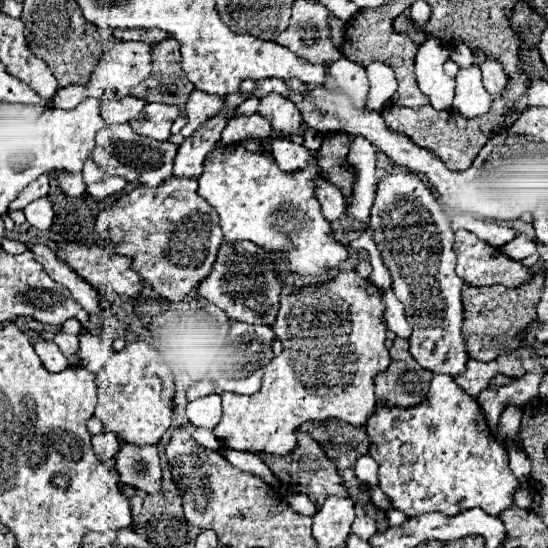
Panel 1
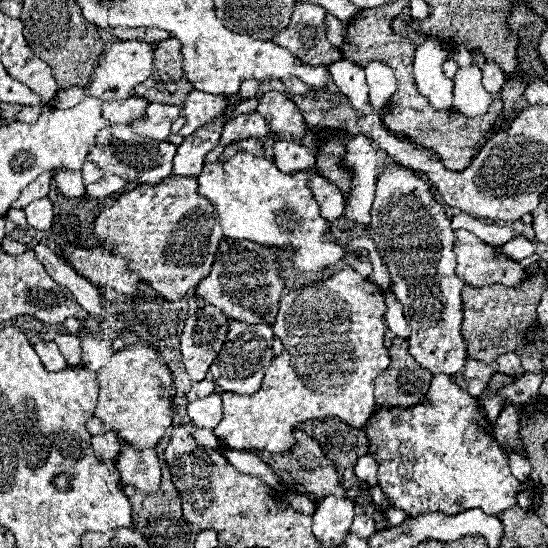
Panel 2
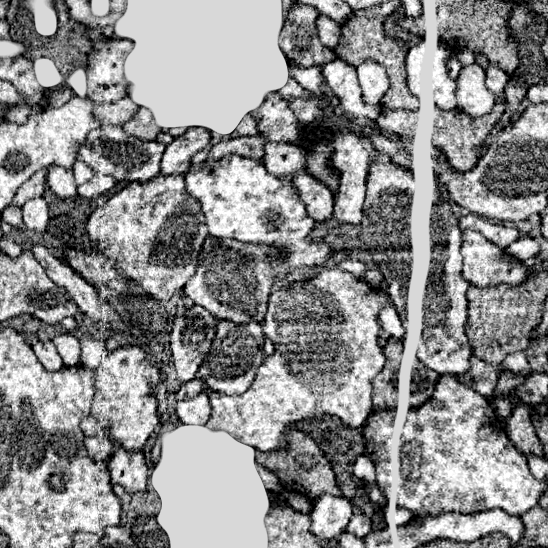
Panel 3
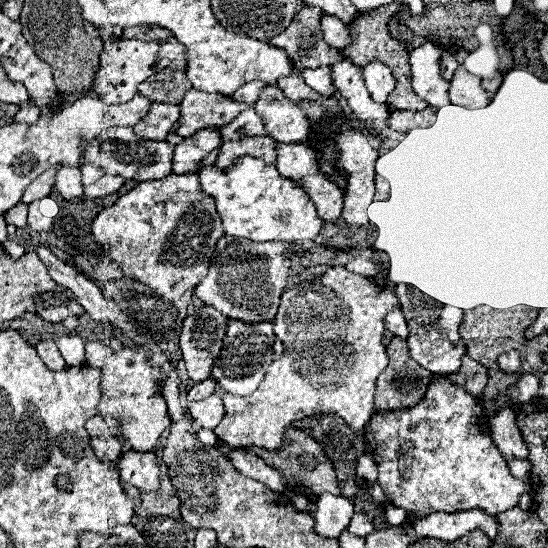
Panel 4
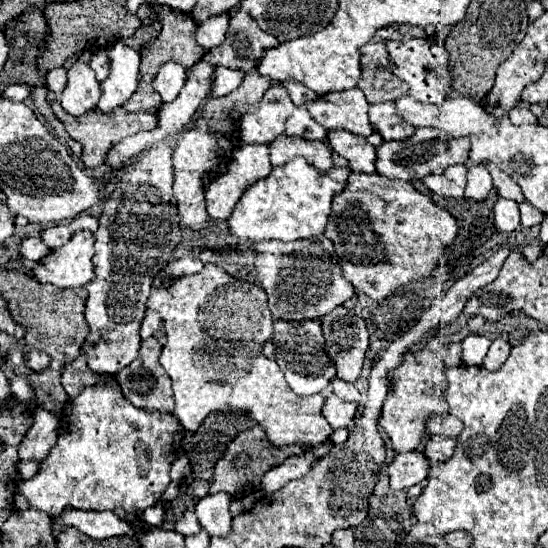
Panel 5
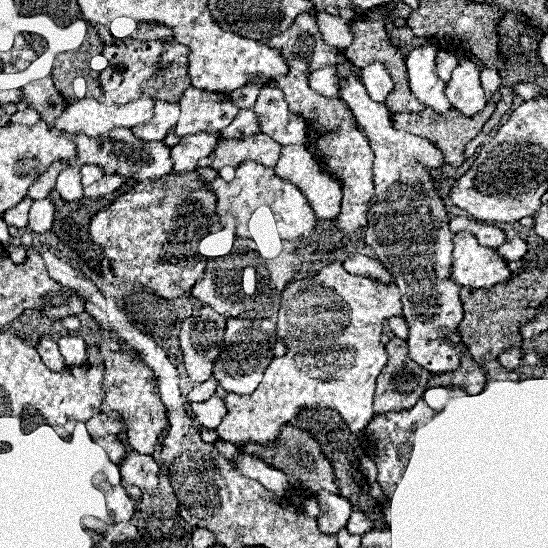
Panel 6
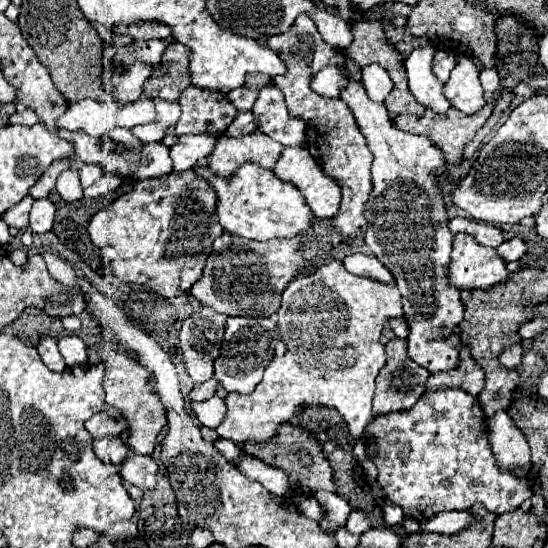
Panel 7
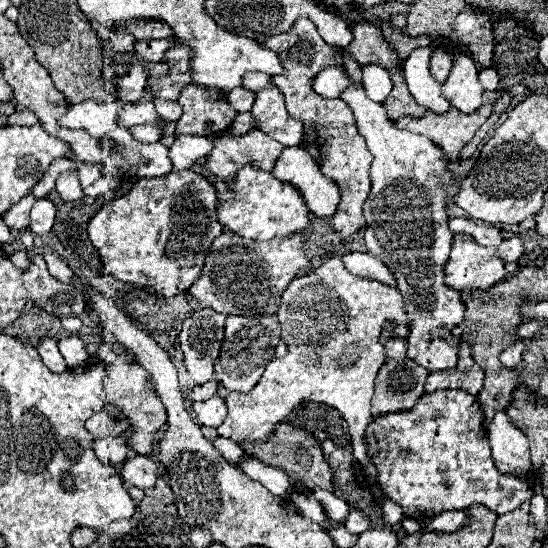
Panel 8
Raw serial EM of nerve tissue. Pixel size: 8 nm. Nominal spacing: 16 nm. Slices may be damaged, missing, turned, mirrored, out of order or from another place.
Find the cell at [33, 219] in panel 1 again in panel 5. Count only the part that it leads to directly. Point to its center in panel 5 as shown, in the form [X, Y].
[506, 219]

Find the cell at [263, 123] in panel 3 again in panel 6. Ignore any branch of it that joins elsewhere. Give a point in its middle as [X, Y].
[276, 121]

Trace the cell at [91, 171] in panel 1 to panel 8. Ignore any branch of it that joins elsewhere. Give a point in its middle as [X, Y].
[87, 174]

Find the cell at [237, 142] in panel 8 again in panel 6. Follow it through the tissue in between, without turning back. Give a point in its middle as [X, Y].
[229, 153]

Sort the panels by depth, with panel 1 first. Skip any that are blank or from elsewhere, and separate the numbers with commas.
1, 2, 3, 4, 5, 6, 7, 8

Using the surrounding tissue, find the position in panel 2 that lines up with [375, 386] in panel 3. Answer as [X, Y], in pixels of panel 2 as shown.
[378, 386]

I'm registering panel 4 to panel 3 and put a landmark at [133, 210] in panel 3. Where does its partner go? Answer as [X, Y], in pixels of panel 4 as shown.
[144, 210]

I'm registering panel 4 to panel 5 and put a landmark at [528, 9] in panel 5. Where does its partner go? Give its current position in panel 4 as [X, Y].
[19, 9]

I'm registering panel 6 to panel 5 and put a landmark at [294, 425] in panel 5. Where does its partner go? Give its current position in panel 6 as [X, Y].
[253, 425]

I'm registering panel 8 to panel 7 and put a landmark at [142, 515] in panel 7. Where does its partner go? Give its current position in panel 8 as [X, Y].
[142, 515]

